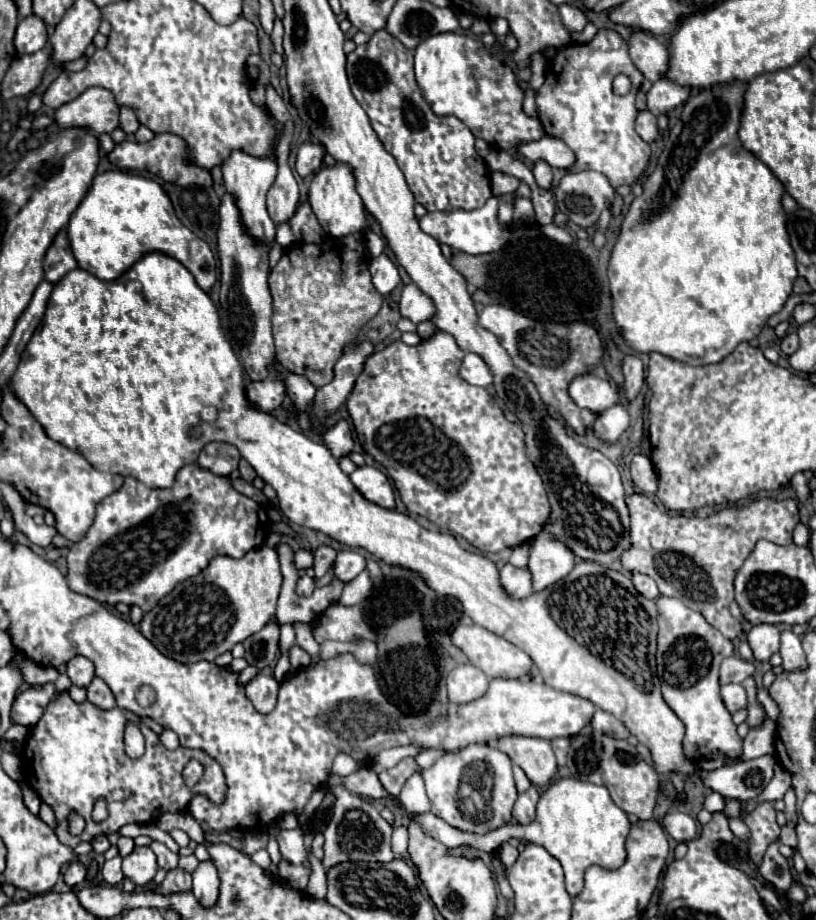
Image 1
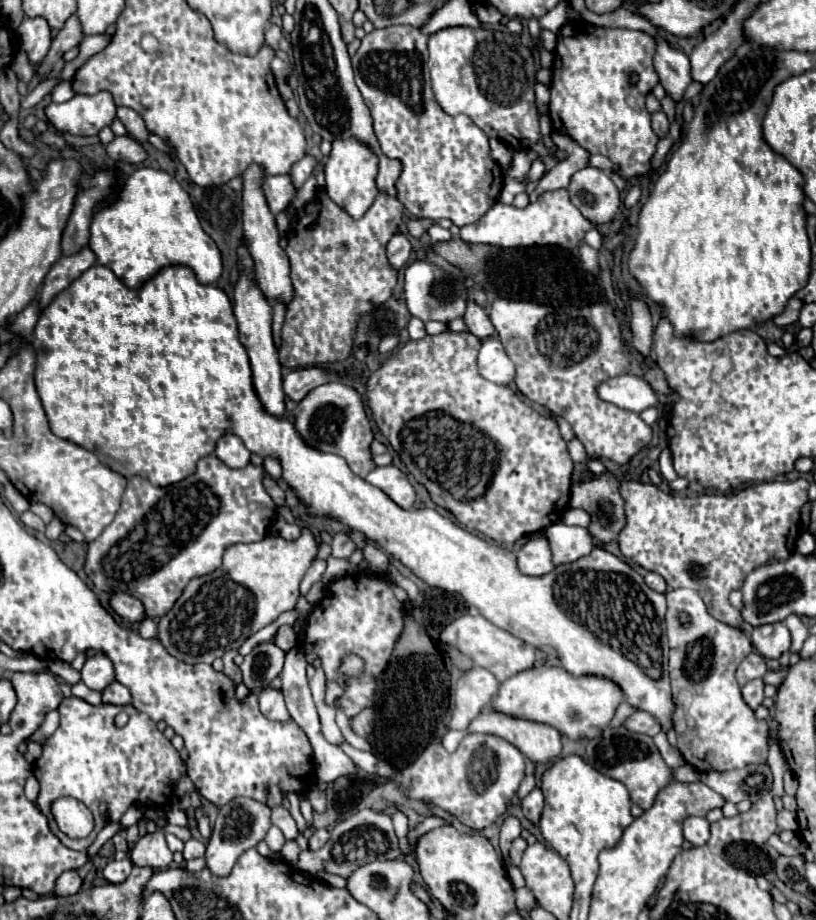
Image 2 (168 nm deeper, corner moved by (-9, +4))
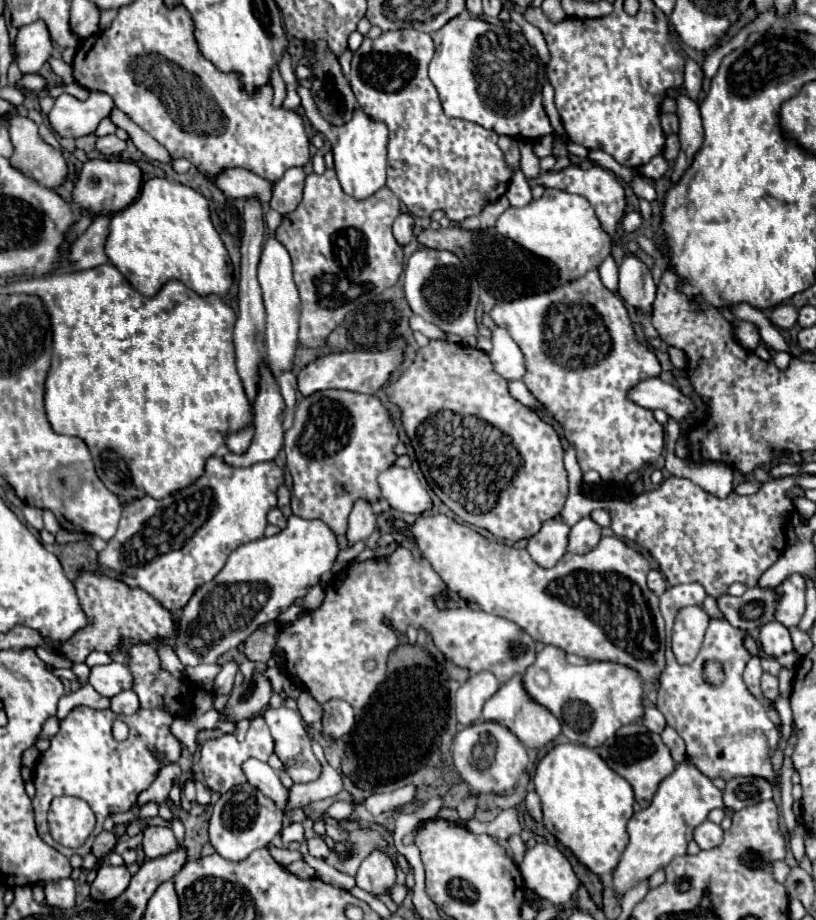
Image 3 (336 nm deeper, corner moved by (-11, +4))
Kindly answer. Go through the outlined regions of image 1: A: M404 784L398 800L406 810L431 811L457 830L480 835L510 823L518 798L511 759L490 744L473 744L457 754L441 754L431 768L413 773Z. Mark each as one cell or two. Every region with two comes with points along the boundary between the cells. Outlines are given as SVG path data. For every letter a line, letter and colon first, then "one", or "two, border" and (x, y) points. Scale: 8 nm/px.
A: two, border (421, 773), (425, 792), (430, 810)

